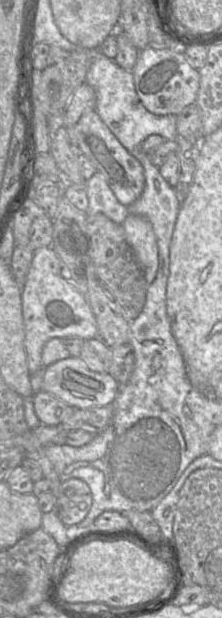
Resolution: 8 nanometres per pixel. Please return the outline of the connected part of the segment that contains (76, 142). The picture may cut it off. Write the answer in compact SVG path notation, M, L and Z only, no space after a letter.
M96 110L85 112L77 124L68 128L67 132L71 144L77 147L79 153L89 158L97 171L104 176L119 203L128 206L141 196L145 187L141 163L123 147Z

